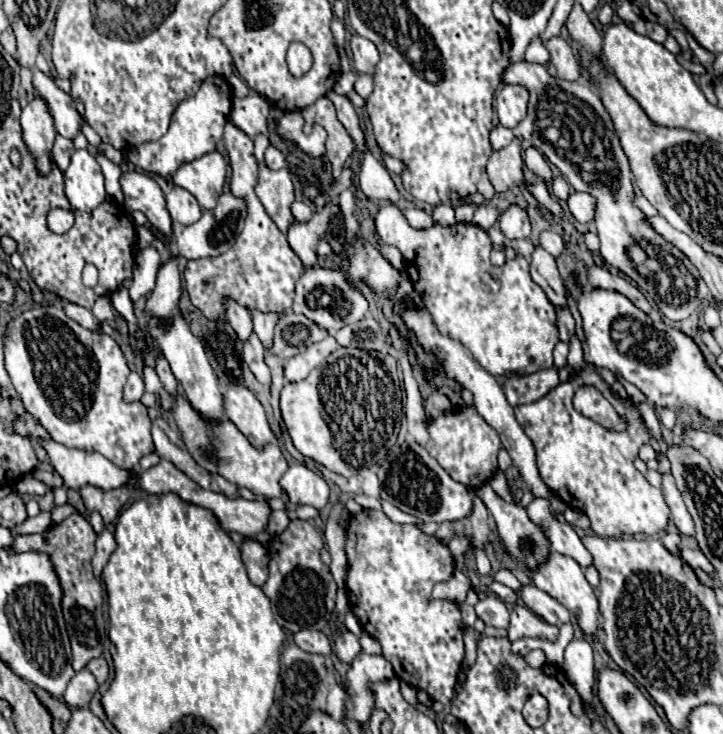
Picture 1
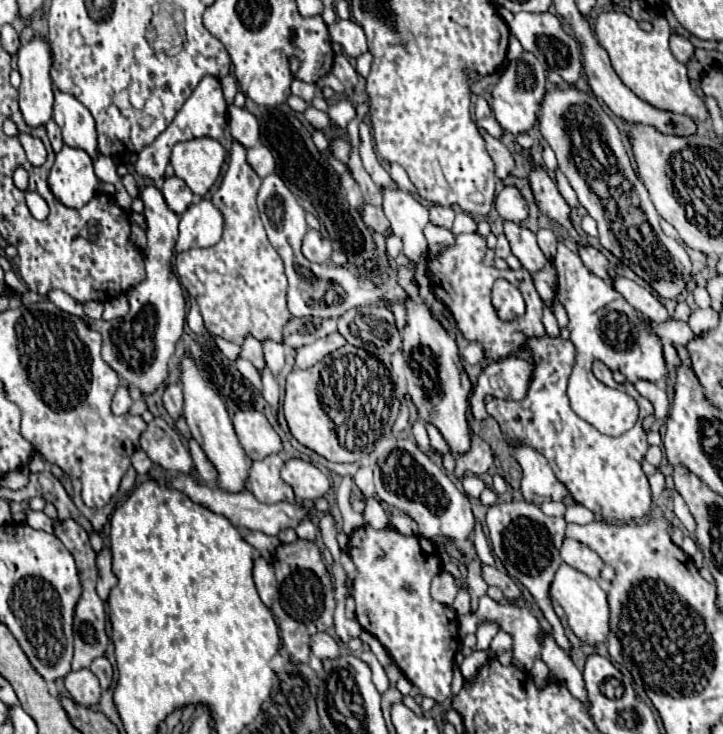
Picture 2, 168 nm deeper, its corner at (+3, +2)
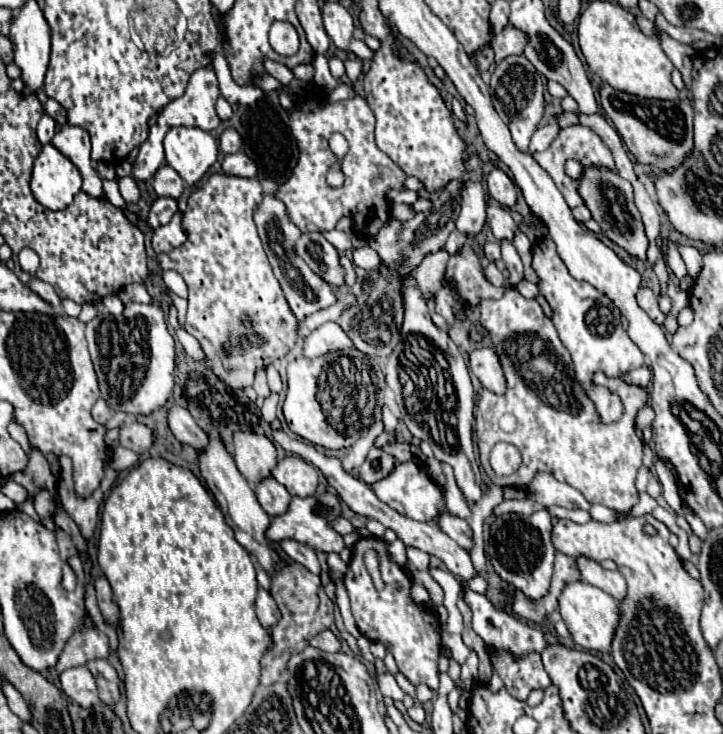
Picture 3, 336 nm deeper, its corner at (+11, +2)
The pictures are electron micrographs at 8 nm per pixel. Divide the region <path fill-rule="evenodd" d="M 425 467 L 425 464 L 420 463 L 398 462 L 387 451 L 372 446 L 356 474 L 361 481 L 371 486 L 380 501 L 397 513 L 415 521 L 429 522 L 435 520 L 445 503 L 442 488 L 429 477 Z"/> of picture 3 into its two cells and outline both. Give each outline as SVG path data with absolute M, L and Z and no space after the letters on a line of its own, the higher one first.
M372 446L356 474L358 478L361 478L361 481L372 486L385 480L397 464L398 460L393 455L389 455L387 451L381 448L377 449Z
M398 462L385 480L371 486L380 501L389 505L391 509L410 519L421 522L435 520L435 517L444 509L444 497L440 488L427 474L425 464L412 462Z

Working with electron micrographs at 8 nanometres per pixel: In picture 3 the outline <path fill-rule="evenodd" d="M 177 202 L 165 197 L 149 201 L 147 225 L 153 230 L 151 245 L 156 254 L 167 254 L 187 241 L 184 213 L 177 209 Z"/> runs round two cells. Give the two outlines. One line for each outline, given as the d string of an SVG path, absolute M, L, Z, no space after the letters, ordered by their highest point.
M158 197L149 201L149 214L147 215L147 225L151 230L167 225L175 213L177 213L177 200Z
M177 210L167 225L153 230L151 245L156 254L167 254L185 244L187 231L185 231L183 221L183 211Z

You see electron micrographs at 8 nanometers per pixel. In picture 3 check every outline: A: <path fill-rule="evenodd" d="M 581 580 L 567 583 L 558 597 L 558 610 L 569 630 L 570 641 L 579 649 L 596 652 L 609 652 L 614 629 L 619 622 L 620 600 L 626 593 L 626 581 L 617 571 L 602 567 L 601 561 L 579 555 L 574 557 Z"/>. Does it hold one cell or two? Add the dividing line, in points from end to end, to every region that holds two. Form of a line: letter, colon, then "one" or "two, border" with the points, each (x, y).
A: two, border (581, 580), (585, 580), (604, 590), (617, 600)

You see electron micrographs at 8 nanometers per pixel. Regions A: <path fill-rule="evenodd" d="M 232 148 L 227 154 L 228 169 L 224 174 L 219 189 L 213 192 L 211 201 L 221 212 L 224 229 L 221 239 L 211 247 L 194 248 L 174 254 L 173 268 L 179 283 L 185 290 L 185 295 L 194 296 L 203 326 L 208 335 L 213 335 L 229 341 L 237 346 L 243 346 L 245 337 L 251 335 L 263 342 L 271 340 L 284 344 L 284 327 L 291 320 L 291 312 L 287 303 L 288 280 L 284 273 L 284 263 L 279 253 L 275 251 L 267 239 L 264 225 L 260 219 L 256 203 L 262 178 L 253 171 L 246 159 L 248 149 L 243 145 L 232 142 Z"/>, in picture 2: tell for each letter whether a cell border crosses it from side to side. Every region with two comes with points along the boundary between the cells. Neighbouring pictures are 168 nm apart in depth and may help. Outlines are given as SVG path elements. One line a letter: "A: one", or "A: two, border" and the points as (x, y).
A: one

